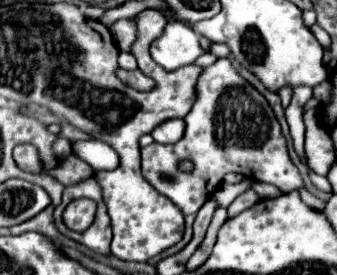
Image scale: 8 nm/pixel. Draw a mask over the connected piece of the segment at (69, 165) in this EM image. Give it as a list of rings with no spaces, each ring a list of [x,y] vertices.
[[[70,155],[62,160],[58,168],[49,170],[49,174],[54,176],[64,186],[76,184],[93,175],[91,166],[74,155]]]

